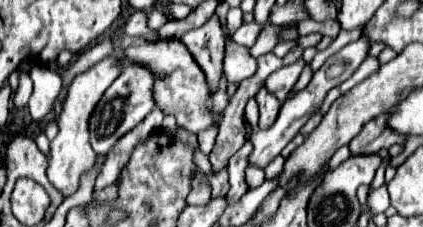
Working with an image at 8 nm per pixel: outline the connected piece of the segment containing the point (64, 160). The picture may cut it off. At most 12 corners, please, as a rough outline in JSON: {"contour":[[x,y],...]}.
{"contour":[[107,56],[69,86],[47,178],[65,198],[97,156],[87,120],[123,70]]}

